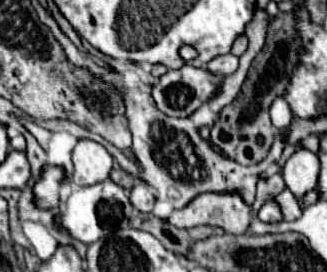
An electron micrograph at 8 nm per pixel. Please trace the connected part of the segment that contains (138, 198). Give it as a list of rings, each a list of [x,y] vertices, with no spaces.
[[[134,185],[134,189],[130,191],[130,201],[134,205],[134,209],[150,213],[154,209],[154,195],[150,191],[148,185]]]

